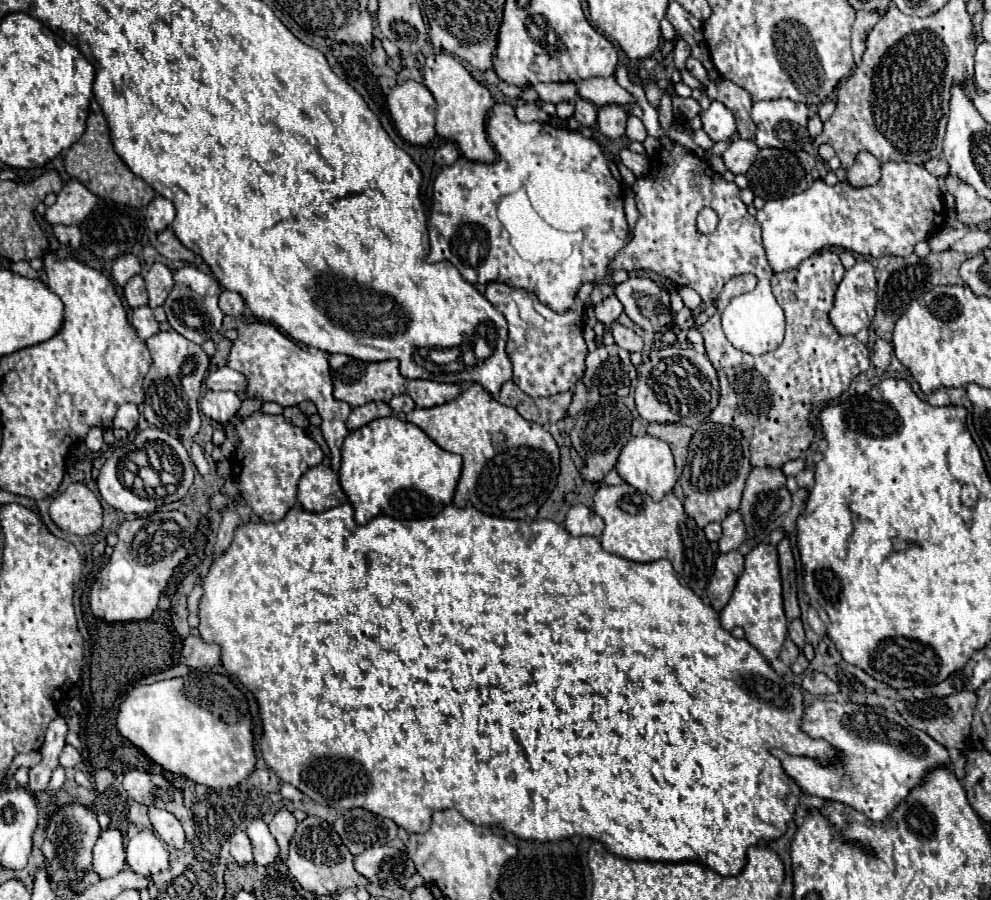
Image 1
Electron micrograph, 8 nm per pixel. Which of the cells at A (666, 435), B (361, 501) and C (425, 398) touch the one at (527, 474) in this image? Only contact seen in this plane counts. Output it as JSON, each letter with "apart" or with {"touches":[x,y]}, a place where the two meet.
{"A":"apart","B":{"touches":[441,448]},"C":{"touches":[440,404]}}

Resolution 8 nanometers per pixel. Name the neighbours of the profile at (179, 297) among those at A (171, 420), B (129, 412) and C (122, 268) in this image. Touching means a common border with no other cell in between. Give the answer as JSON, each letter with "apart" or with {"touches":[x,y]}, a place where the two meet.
{"A":{"touches":[186,338]},"B":"apart","C":"apart"}

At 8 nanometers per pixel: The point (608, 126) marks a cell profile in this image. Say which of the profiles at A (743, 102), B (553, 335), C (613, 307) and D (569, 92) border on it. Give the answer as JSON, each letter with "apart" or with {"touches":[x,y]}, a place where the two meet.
{"A":"apart","B":"apart","C":"apart","D":"apart"}

